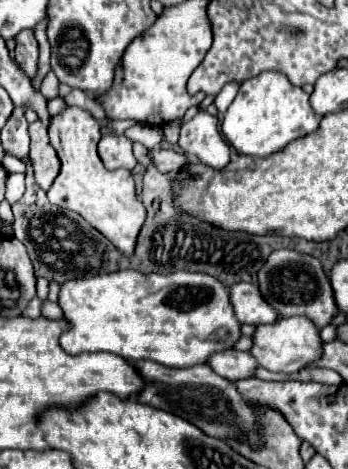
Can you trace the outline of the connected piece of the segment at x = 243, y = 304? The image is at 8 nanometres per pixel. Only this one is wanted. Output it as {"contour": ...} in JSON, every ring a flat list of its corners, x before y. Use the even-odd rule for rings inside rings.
{"contour":[[233,283,233,287,229,287,229,301,239,323,261,325,279,319,273,307,269,307,269,303,261,299,261,293,257,291,255,283]]}

